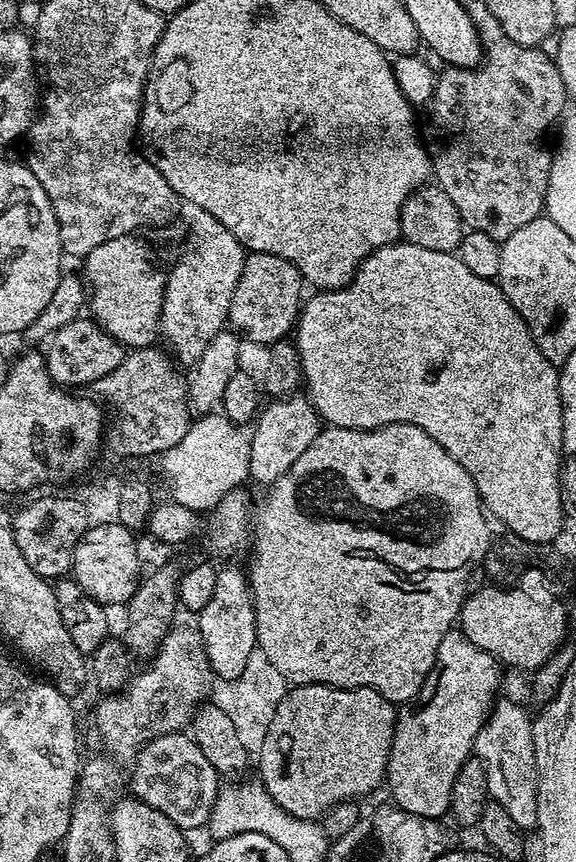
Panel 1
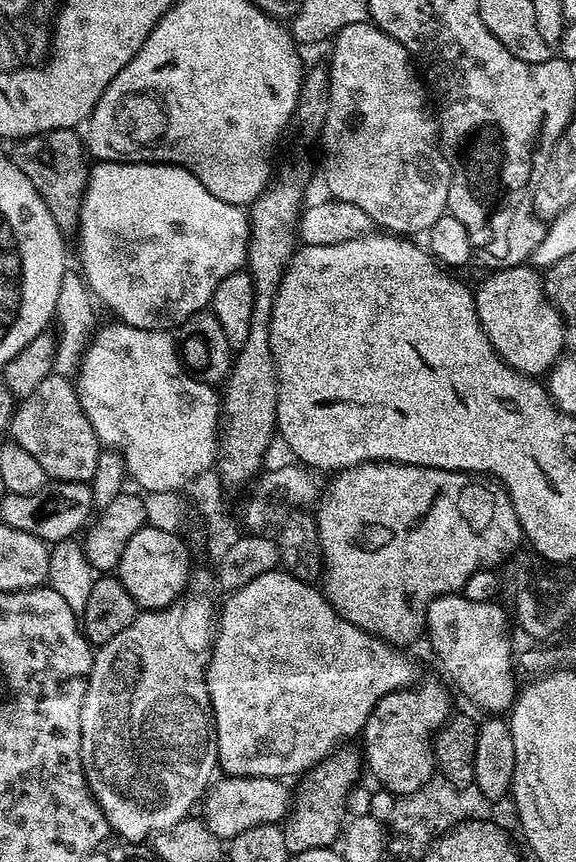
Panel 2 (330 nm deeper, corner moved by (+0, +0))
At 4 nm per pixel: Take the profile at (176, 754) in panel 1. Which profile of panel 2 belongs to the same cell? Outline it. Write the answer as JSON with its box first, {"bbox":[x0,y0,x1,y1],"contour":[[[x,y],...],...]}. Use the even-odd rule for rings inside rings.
{"bbox":[202,776,294,842],"contour":[[[224,776],[209,787],[203,801],[202,819],[207,828],[221,841],[230,842],[238,834],[263,824],[280,824],[287,817],[294,792],[283,779],[265,776]]]}

